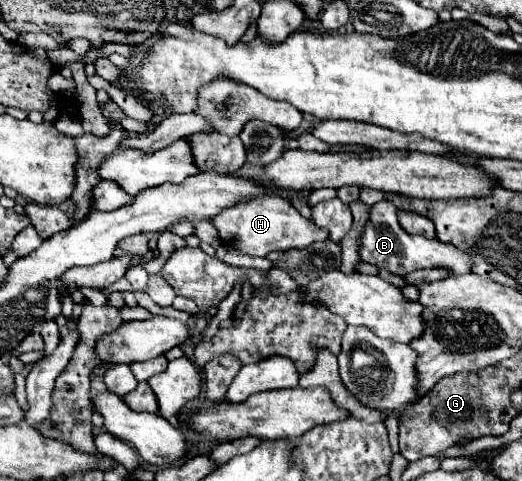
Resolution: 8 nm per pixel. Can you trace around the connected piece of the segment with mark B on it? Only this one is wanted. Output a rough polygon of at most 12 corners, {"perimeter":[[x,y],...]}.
{"perimeter":[[391,202],[371,206],[361,258],[391,274],[443,268],[473,260],[437,238],[407,234]]}

